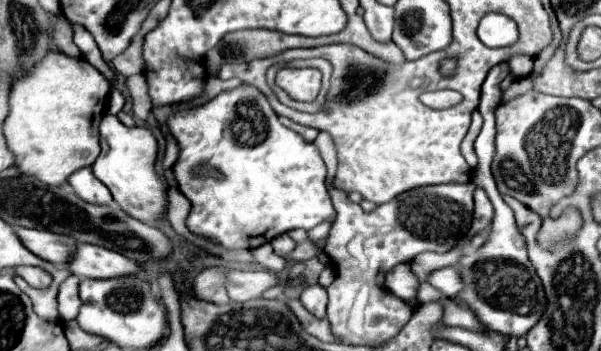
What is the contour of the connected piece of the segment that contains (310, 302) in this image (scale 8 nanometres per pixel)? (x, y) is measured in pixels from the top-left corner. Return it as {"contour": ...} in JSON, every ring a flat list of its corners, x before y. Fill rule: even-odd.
{"contour":[[308,286,302,296,300,296,300,302,304,304,304,308,308,312,312,312,316,318,324,318,326,316,326,290,322,286]]}

